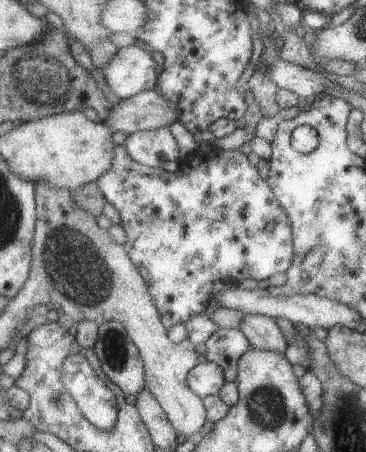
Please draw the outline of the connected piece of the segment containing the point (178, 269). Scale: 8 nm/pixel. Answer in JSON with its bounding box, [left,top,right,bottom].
[98,143,296,328]

